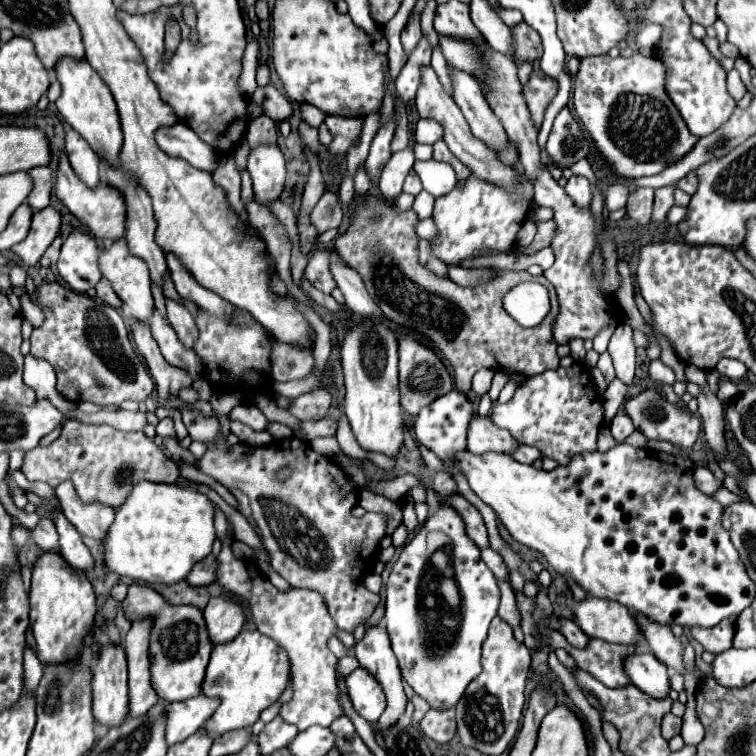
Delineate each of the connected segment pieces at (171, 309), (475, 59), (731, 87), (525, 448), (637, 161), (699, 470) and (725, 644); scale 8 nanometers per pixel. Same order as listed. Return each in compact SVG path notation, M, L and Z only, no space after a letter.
M166 299L166 309L168 309L168 321L170 321L172 329L176 331L178 339L184 343L184 347L194 349L194 345L196 345L194 317L182 305L174 303L172 299Z
M440 35L440 49L450 67L472 73L474 77L480 75L480 55L476 55L472 43L460 43L460 39L448 39Z
M732 69L728 73L728 91L730 91L730 95L734 95L734 99L740 99L742 94L746 93L746 87L742 83L742 79L740 79L740 75L738 75L736 69Z
M518 445L516 451L512 451L512 457L516 461L520 461L520 463L528 463L530 465L534 459L540 457L540 453L538 453L538 449L534 449L530 445Z
M634 53L632 57L616 57L600 55L600 57L588 57L582 59L580 71L574 79L574 111L588 131L596 151L602 155L608 169L612 169L618 175L624 177L642 177L642 175L656 175L664 171L664 167L680 161L692 147L696 145L696 135L692 135L680 119L680 111L676 111L676 105L672 99L668 99L664 91L664 63L660 63L658 57L644 57L640 53Z
M696 467L696 469L694 469L694 483L696 483L696 487L698 487L700 491L704 491L706 495L714 493L714 491L722 485L722 481L718 481L718 479L714 477L714 473L712 473L710 469L706 469L706 467Z
M724 619L724 623L718 623L716 627L704 629L704 627L692 627L690 635L704 647L708 653L720 653L732 647L736 631L736 619Z

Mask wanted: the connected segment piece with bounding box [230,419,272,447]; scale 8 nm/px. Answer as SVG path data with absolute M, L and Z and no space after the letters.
M230 419L230 431L236 433L242 443L252 445L252 447L260 447L260 445L266 445L266 443L272 441L270 433L266 433L266 431L254 431L254 429L250 429L244 423L234 421L234 419Z

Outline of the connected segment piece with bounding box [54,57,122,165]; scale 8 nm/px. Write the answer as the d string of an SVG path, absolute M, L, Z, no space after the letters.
M60 59L54 67L56 79L62 87L60 97L56 99L56 109L66 123L70 123L90 145L96 153L104 155L104 159L112 165L118 165L118 153L122 147L122 129L118 121L118 109L108 91L108 85L92 71L92 65L86 59Z

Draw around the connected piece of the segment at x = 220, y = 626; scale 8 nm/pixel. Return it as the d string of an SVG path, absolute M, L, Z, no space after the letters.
M212 597L204 607L204 619L210 641L214 645L232 641L246 623L242 603L238 599L228 597Z

